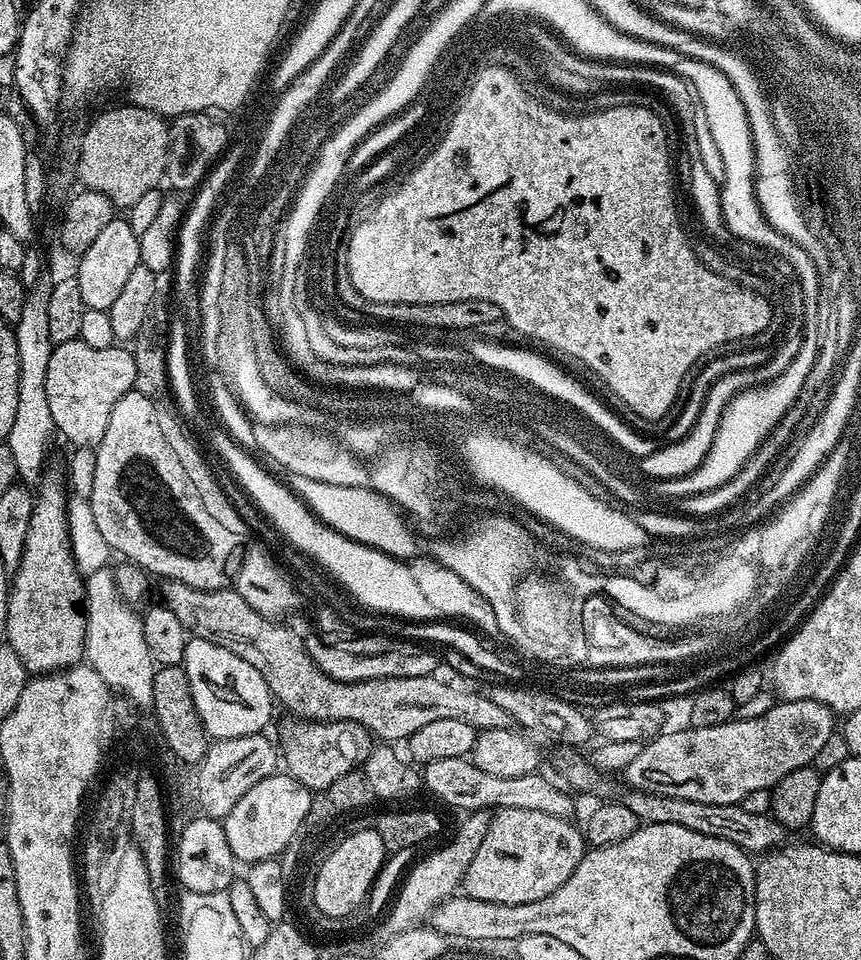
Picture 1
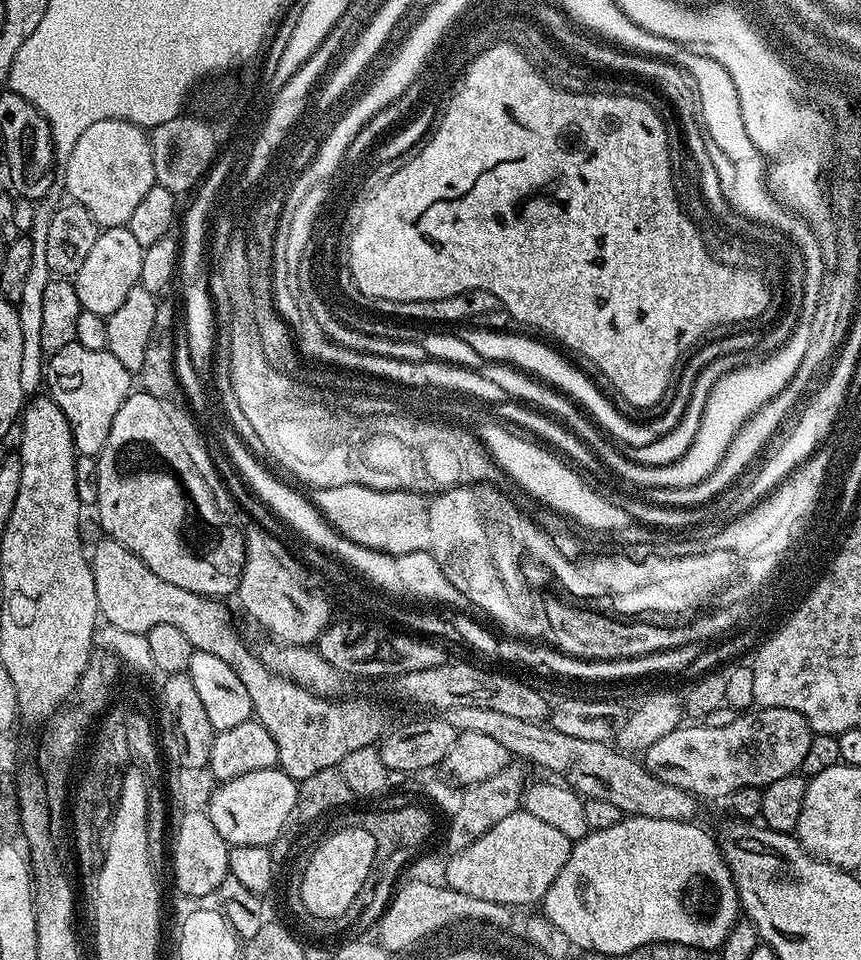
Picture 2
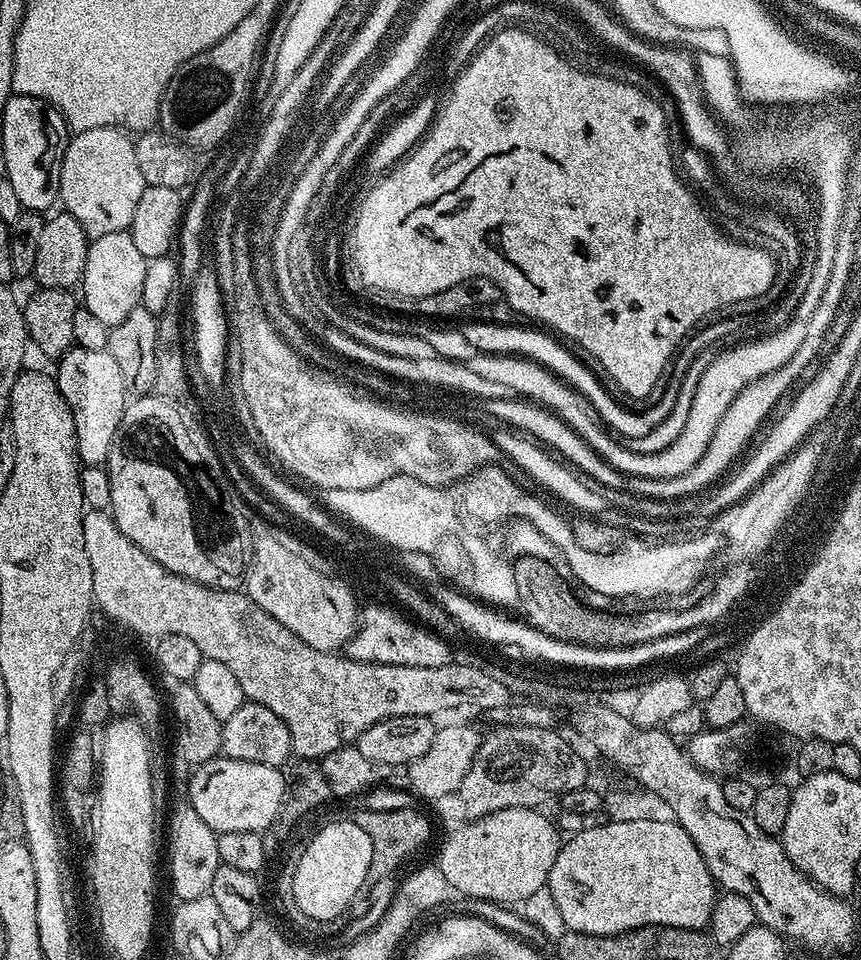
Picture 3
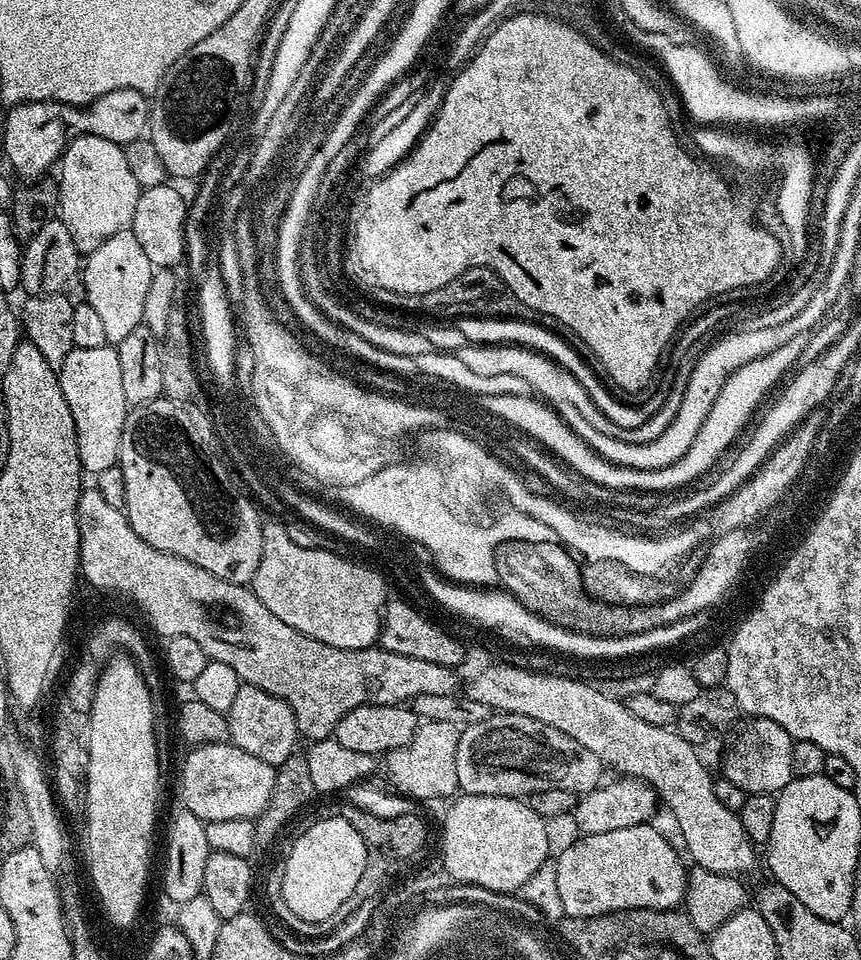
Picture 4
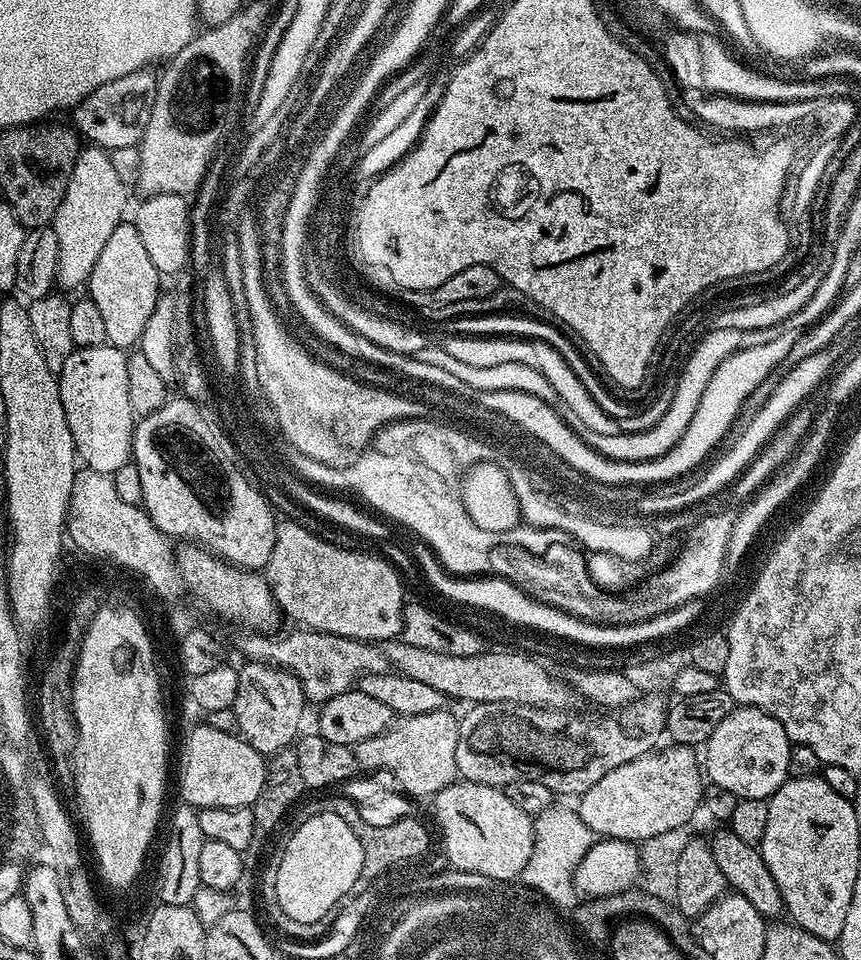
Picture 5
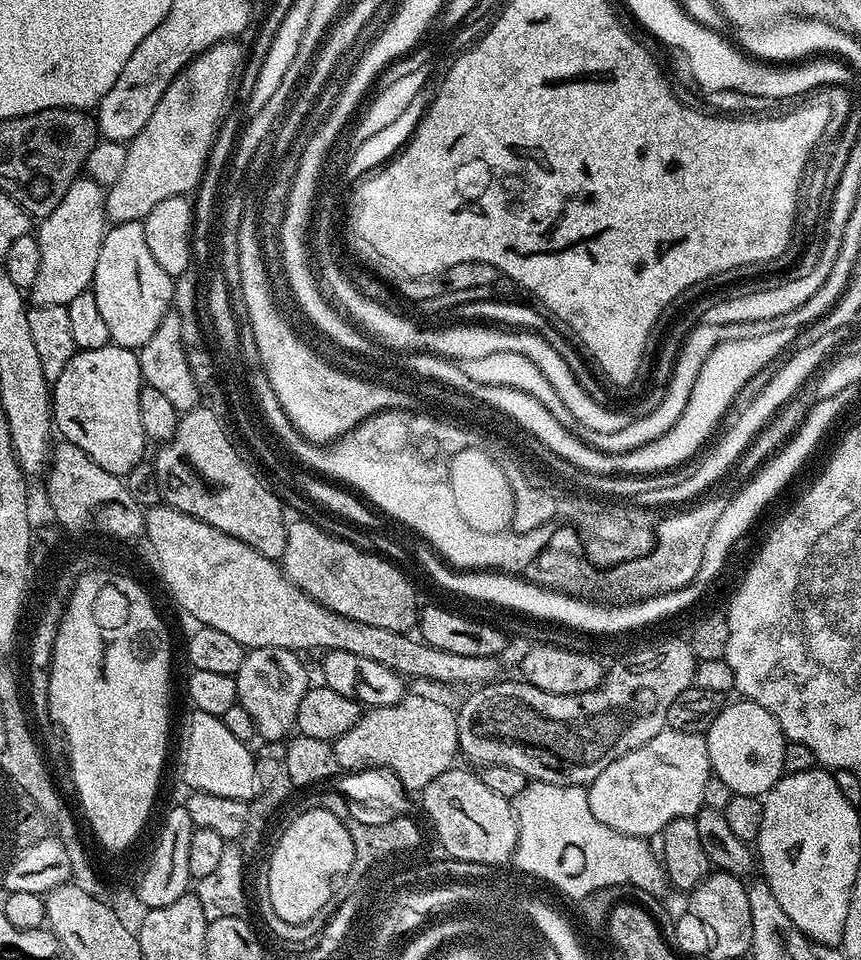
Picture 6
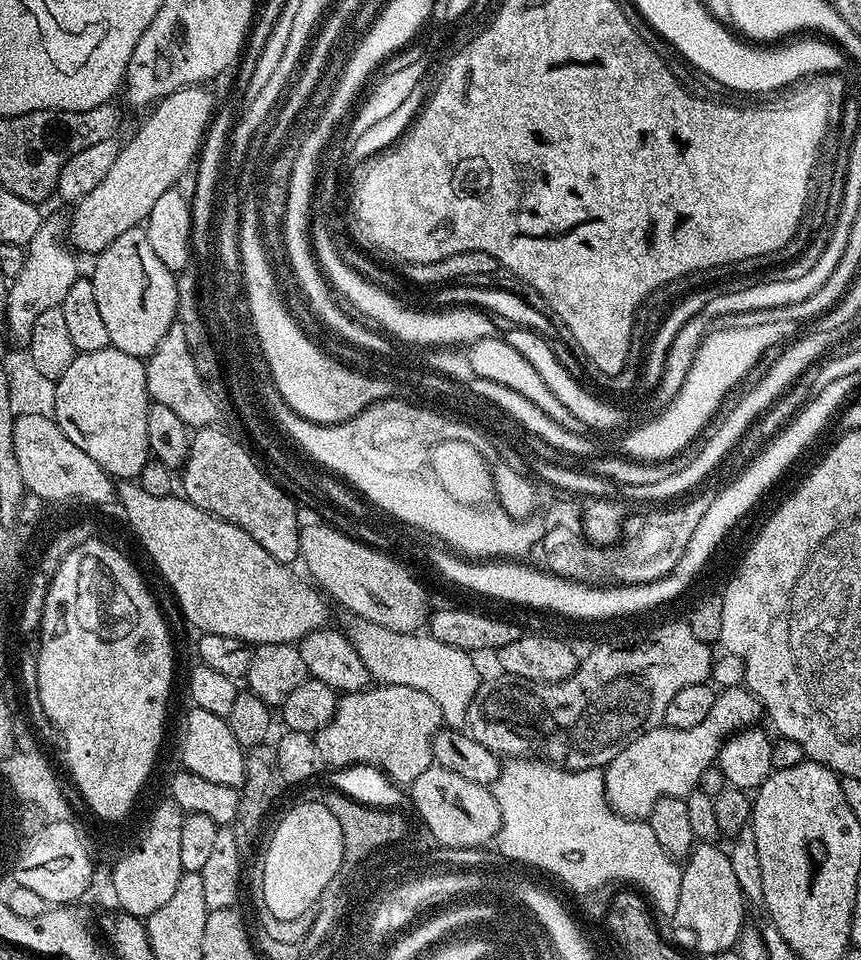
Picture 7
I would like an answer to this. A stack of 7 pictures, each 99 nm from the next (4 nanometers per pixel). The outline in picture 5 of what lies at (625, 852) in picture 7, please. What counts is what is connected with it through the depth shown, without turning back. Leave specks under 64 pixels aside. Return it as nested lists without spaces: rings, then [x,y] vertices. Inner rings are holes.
[[[549,806],[535,817],[534,820],[534,846],[530,854],[528,865],[528,878],[532,884],[543,889],[542,896],[549,904],[557,909],[571,909],[577,903],[578,893],[572,885],[572,875],[581,858],[591,850],[594,843],[594,834],[582,822],[579,811],[568,808]]]

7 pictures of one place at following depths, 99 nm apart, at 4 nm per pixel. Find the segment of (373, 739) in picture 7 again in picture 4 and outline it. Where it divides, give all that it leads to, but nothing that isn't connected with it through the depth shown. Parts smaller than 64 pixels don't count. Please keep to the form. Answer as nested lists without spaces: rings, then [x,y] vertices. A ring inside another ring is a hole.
[[[450,722],[421,723],[414,738],[406,746],[387,753],[388,776],[392,779],[391,787],[399,795],[421,802],[440,800],[443,796],[452,798],[458,792],[458,738],[461,729]]]

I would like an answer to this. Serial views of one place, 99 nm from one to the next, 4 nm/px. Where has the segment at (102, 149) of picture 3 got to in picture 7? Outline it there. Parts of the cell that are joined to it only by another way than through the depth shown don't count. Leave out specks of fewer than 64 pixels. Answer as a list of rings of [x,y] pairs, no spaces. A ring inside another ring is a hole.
[[[65,217],[41,219],[38,234],[34,234],[32,241],[26,245],[22,274],[11,277],[3,323],[20,346],[27,345],[38,314],[42,314],[42,310],[59,308],[62,298],[66,298],[66,290],[70,290],[70,286],[74,286],[74,282],[81,279],[80,264],[76,261],[77,253],[66,243],[65,232]]]

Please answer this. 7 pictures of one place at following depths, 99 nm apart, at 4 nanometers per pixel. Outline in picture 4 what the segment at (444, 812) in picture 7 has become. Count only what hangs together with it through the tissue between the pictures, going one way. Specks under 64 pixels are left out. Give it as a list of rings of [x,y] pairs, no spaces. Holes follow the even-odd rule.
[[[467,794],[461,795],[459,798],[453,799],[452,804],[448,808],[448,813],[444,816],[444,868],[453,876],[457,885],[473,884],[476,887],[484,887],[486,890],[502,893],[519,893],[527,882],[537,870],[545,867],[548,856],[548,828],[543,816],[539,816],[536,811],[532,809],[531,803],[525,802],[523,799],[515,796],[470,796]]]

